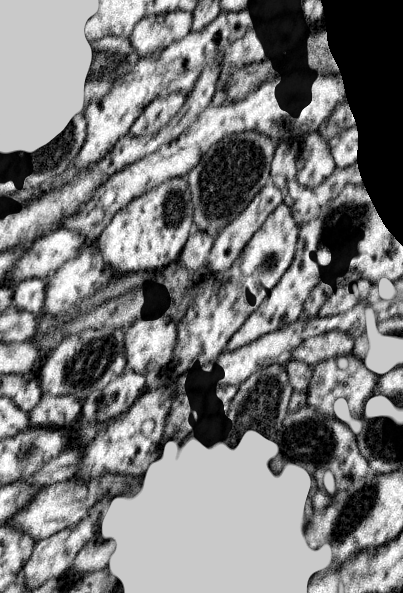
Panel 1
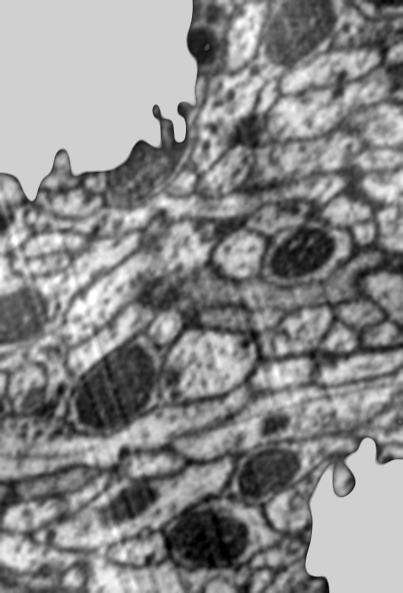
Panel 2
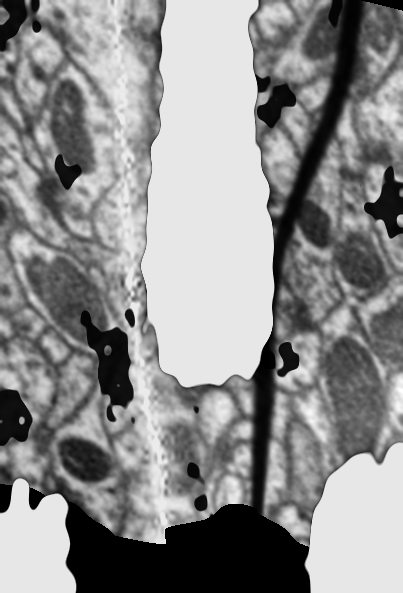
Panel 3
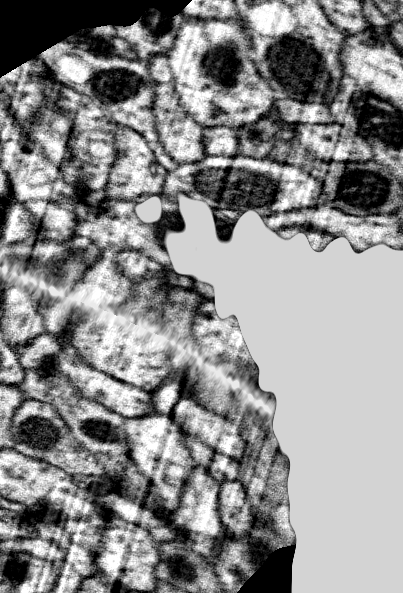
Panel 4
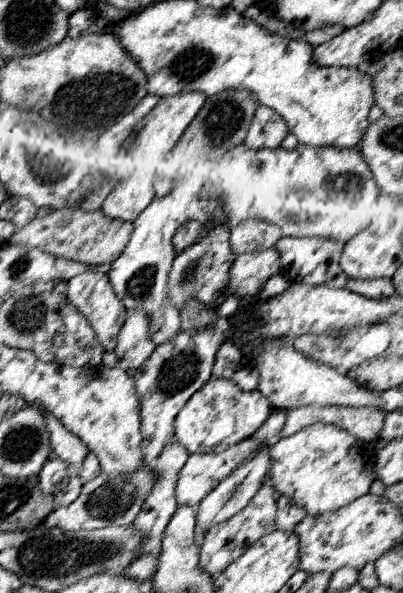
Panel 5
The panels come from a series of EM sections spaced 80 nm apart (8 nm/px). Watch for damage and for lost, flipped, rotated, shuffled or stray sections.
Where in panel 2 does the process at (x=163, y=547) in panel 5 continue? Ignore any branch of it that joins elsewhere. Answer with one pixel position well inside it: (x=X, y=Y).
(x=221, y=531)

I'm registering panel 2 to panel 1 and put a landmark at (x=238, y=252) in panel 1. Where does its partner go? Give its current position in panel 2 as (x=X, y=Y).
(x=123, y=318)

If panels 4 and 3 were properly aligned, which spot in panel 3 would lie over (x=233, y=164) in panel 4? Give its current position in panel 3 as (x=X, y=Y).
(x=60, y=322)

